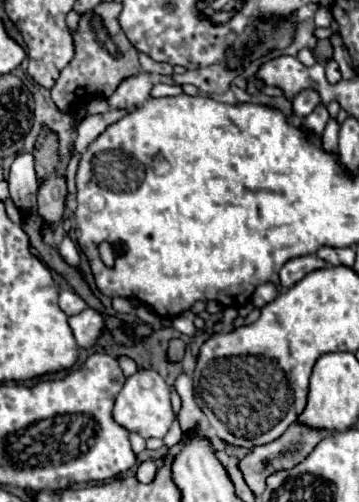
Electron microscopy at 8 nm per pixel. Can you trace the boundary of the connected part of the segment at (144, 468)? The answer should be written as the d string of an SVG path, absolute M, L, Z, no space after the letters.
M145 461L137 467L137 479L141 483L151 483L155 479L155 473L157 473L157 469L155 469L153 461Z

